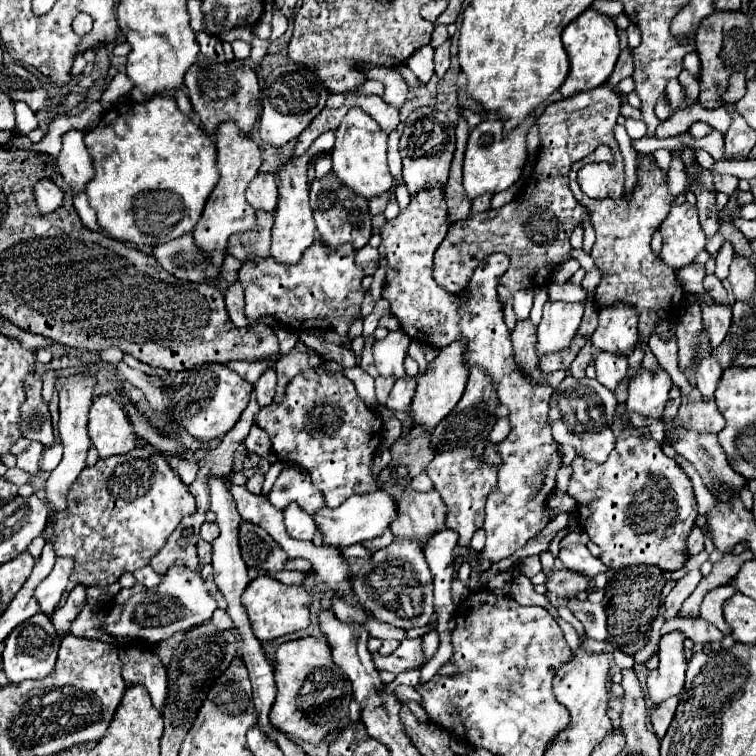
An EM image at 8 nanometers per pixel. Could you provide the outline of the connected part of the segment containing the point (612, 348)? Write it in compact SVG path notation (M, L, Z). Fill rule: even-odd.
M617 304L599 310L599 326L591 336L591 344L597 350L629 356L637 340L637 312L631 306Z

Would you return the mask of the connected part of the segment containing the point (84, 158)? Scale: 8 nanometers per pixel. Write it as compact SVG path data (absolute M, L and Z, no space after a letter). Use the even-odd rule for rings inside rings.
M69 130L67 134L63 134L63 148L55 162L57 172L73 188L73 194L83 190L89 178L93 178L91 156L83 144L83 132L79 130Z

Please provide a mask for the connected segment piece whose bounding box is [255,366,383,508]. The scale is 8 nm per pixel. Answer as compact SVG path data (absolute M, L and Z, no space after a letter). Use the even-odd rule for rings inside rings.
M323 366L303 370L287 384L285 400L261 408L255 424L269 434L281 462L297 464L309 472L313 486L323 492L329 508L337 508L353 494L377 490L371 462L381 442L383 422L363 404L353 382L341 372L327 374Z

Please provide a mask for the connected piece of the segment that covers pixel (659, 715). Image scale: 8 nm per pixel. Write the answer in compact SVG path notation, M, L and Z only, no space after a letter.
M673 696L673 698L667 698L665 702L661 702L653 712L651 712L651 724L653 724L653 730L657 734L657 738L661 740L675 716L675 708L679 704L679 698Z

